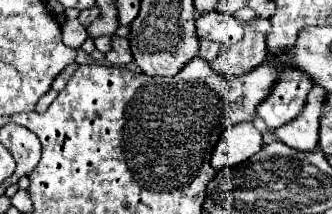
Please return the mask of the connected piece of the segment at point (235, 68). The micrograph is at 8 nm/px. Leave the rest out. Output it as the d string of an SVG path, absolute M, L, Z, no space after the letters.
M250 22L244 24L244 30L244 38L238 44L226 48L224 54L216 62L212 62L212 68L226 78L238 78L246 72L252 72L256 66L260 66L260 62L266 60L264 34L254 32Z

